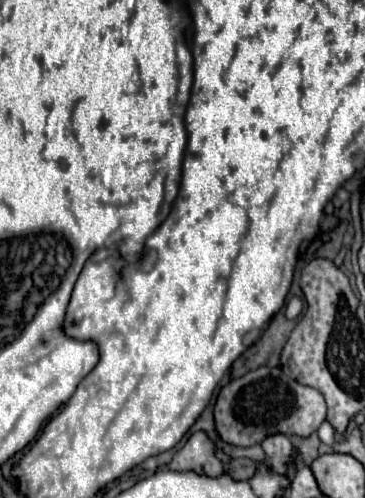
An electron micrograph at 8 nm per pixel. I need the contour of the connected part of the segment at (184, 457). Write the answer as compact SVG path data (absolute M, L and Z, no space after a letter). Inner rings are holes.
M193 433L169 463L173 471L195 471L207 477L221 477L223 465L215 457L213 443L205 433Z

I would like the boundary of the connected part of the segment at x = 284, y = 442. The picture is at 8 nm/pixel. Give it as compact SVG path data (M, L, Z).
M269 435L261 441L261 447L271 463L271 467L279 473L285 473L285 463L289 461L291 457L291 441L287 435Z

